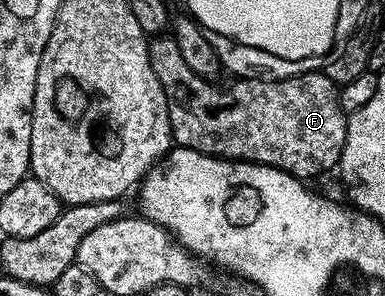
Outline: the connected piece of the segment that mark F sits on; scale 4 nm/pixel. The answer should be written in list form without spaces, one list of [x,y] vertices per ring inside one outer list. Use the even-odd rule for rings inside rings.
[[[154,36],[149,39],[149,44],[148,60],[152,64],[152,72],[156,72],[156,80],[160,80],[160,88],[164,88],[164,100],[168,100],[170,137],[178,146],[217,158],[230,158],[233,162],[275,166],[303,180],[311,180],[325,170],[333,171],[342,159],[348,115],[338,99],[339,87],[328,80],[325,72],[309,70],[291,78],[234,80],[231,86],[217,86],[217,81],[202,78],[184,64],[184,56],[180,56],[178,41],[173,36]]]

